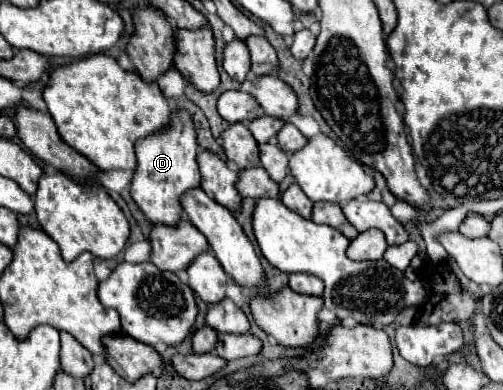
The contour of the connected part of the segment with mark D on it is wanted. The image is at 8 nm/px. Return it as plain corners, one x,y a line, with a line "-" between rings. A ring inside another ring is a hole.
175,110
175,120
171,126
159,134
147,136
137,142
137,170
131,184
131,196
145,214
145,218
157,226
177,226
183,216
183,206
179,198
193,188
201,188
201,174
197,168
197,152
199,146
195,142
195,128
191,122
191,114
185,110

